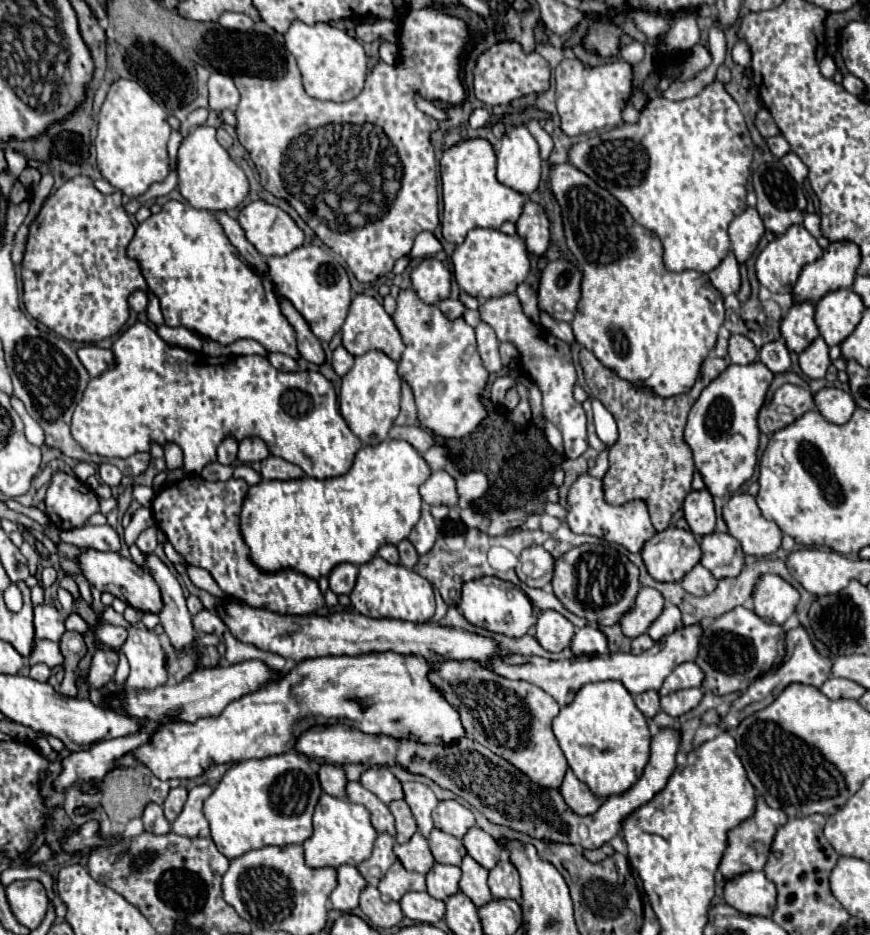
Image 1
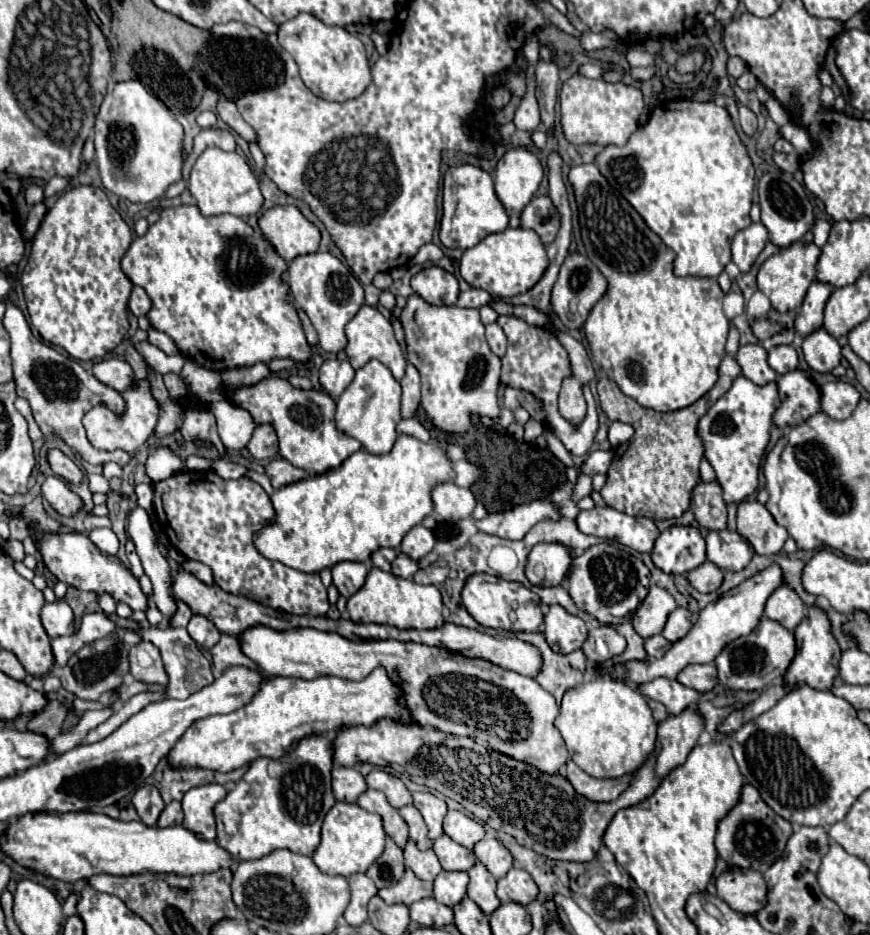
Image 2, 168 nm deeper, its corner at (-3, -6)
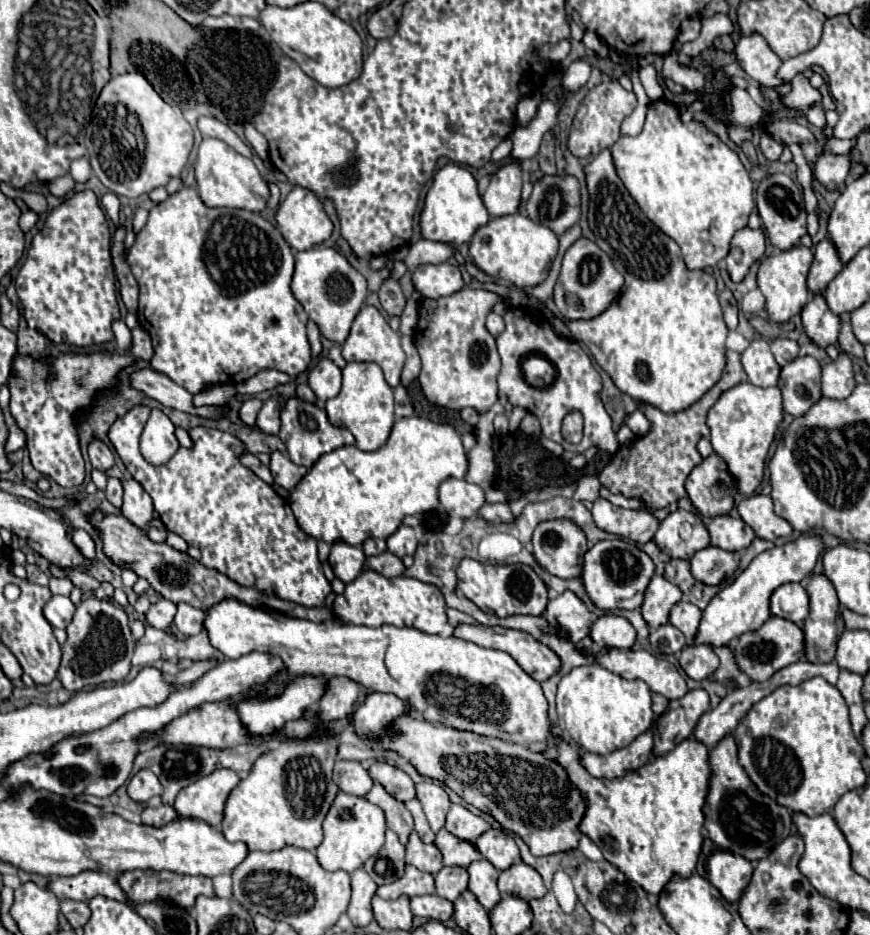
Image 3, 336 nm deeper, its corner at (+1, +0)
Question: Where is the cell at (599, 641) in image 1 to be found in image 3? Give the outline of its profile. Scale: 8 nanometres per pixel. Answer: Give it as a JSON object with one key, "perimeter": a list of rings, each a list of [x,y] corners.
{"perimeter":[[[606,614],[606,616],[600,616],[592,624],[590,636],[598,646],[632,648],[636,640],[636,630],[626,618],[616,614]]]}

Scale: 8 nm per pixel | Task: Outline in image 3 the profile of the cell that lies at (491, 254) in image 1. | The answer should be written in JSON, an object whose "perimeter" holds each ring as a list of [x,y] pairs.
{"perimeter":[[[510,214],[490,218],[490,222],[476,230],[470,242],[470,256],[474,264],[490,276],[500,276],[520,288],[532,288],[548,278],[550,264],[558,254],[558,236],[552,228],[532,222],[526,214]]]}

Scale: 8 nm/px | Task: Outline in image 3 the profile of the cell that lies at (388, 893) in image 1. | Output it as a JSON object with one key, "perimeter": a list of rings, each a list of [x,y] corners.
{"perimeter":[[[406,866],[406,874],[386,886],[378,888],[378,896],[384,900],[396,900],[398,896],[406,894],[410,898],[414,896],[422,896],[422,894],[434,894],[436,886],[434,886],[434,876],[428,872],[422,872],[414,866]]]}

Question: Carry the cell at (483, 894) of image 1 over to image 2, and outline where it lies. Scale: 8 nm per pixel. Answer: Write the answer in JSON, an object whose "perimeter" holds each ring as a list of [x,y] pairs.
{"perimeter":[[[474,864],[468,870],[470,882],[468,882],[468,898],[474,900],[484,914],[492,914],[498,906],[500,900],[496,898],[496,878],[482,866],[482,864]]]}

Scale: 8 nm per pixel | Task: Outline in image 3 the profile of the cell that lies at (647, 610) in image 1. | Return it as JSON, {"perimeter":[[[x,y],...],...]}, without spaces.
{"perimeter":[[[654,574],[652,582],[648,584],[648,590],[644,594],[642,602],[642,616],[650,630],[656,630],[658,626],[668,622],[668,614],[674,604],[678,604],[682,598],[682,592],[676,584],[668,582],[664,576]]]}

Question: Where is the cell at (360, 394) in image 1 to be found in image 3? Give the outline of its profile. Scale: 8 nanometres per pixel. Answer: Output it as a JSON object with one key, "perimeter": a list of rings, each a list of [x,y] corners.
{"perimeter":[[[350,362],[342,368],[342,390],[338,396],[324,404],[332,426],[346,428],[354,434],[360,450],[372,452],[384,446],[394,424],[394,396],[392,388],[384,380],[384,372],[374,362]]]}

